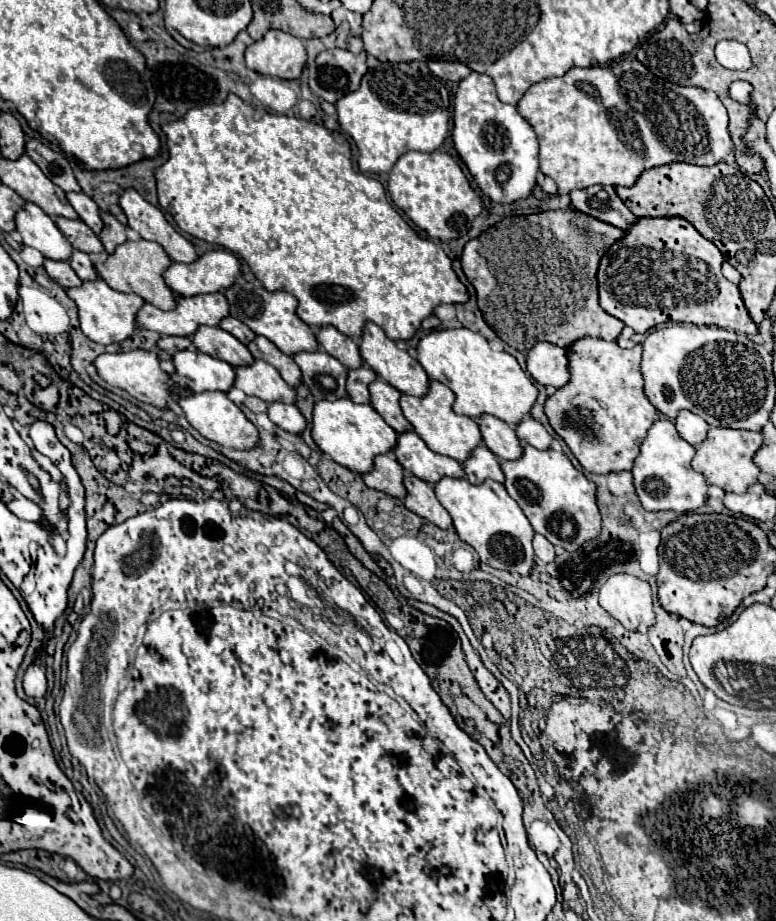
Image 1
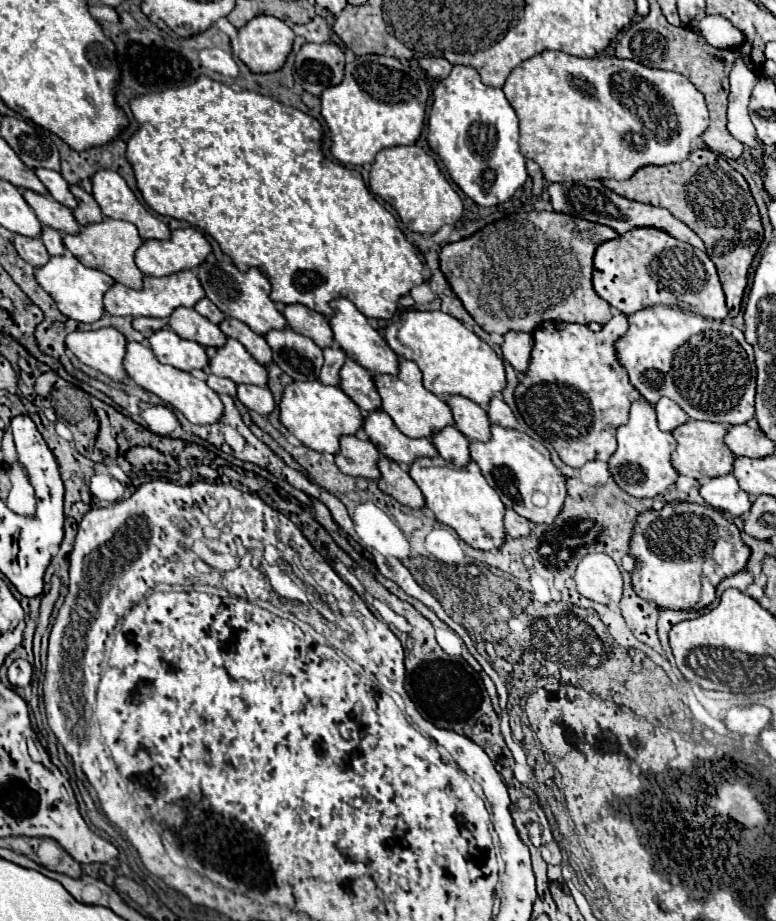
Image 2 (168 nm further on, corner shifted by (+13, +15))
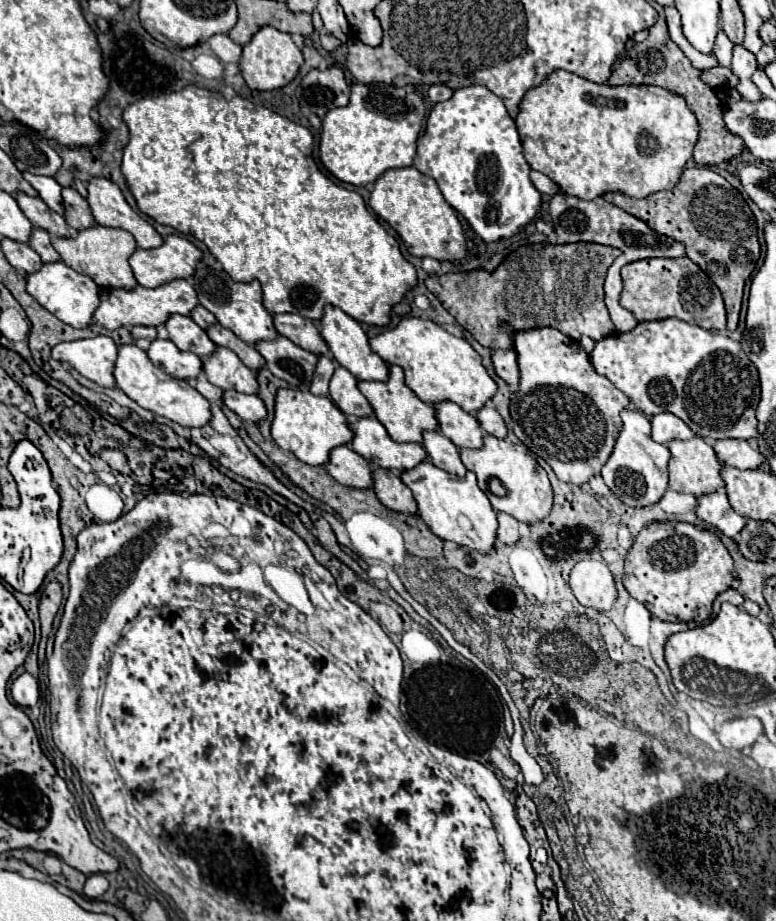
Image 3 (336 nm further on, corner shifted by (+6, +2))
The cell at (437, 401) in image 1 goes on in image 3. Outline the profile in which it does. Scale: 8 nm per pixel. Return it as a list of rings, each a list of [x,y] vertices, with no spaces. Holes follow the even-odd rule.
[[[389,365],[389,379],[387,381],[383,381],[383,383],[381,381],[359,381],[357,387],[367,397],[367,401],[371,403],[371,407],[375,411],[377,421],[387,429],[387,433],[393,441],[421,443],[423,431],[437,429],[433,405],[423,403],[419,397],[415,397],[415,393],[411,393],[411,389],[407,389],[407,385],[403,381],[403,369],[399,369],[399,365]]]

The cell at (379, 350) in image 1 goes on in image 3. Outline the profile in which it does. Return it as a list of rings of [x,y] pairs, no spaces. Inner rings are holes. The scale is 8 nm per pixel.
[[[327,305],[323,309],[323,317],[319,321],[319,333],[323,337],[323,341],[327,343],[329,351],[333,353],[335,361],[345,367],[349,373],[353,373],[357,379],[361,381],[387,381],[387,363],[371,351],[369,347],[369,339],[365,335],[365,331],[361,329],[361,325],[349,317],[347,313],[343,313],[339,307]]]

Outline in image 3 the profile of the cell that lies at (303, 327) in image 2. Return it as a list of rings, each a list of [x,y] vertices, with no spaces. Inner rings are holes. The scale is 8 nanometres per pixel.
[[[283,313],[273,317],[273,325],[279,335],[291,339],[297,347],[305,351],[311,351],[315,355],[325,355],[329,351],[323,337],[319,337],[319,329],[313,325],[311,319],[305,319],[297,313]]]

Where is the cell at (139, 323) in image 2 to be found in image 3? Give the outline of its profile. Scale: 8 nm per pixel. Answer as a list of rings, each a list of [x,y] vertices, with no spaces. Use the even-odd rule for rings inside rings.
[[[131,327],[131,337],[133,337],[134,343],[141,349],[147,350],[151,341],[157,337],[157,331],[155,327]]]

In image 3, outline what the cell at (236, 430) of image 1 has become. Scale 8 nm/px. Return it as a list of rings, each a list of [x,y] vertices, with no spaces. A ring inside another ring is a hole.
[[[133,343],[119,345],[117,361],[115,361],[115,367],[113,367],[113,377],[115,377],[115,385],[127,397],[131,397],[139,407],[149,409],[155,415],[167,417],[167,419],[183,425],[183,427],[199,427],[199,425],[205,425],[211,419],[209,401],[201,393],[197,393],[197,389],[193,389],[183,379],[167,379],[169,375],[163,373],[159,367],[155,367],[149,361],[147,353]]]

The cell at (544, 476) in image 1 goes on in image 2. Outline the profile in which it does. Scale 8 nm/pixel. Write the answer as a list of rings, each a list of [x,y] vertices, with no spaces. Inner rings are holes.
[[[494,424],[492,440],[472,442],[470,456],[480,466],[488,484],[498,492],[506,508],[512,508],[516,514],[524,516],[534,524],[554,524],[556,516],[564,508],[564,500],[568,494],[566,478],[554,466],[548,448],[540,440],[534,440],[524,432]]]

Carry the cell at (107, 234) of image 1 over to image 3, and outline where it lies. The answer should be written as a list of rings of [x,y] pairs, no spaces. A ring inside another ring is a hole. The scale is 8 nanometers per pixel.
[[[65,187],[61,191],[61,197],[63,197],[63,207],[65,207],[65,221],[71,229],[81,231],[95,225],[95,219],[91,217],[91,209],[87,201],[73,187]]]

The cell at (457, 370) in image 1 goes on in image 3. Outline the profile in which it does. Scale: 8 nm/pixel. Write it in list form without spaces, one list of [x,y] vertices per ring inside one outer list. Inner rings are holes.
[[[405,315],[397,327],[385,329],[369,339],[371,349],[389,365],[399,365],[405,373],[405,385],[425,403],[453,401],[463,411],[475,415],[497,391],[495,381],[481,365],[479,353],[465,341],[433,321]]]

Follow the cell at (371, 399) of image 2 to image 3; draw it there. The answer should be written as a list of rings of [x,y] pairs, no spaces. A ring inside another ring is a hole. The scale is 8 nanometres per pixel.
[[[335,367],[335,373],[329,381],[329,399],[347,415],[347,417],[373,417],[369,401],[359,393],[357,379],[343,367]]]

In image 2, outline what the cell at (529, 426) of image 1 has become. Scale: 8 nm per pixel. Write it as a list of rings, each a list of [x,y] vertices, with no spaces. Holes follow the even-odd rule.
[[[496,394],[490,404],[488,404],[488,418],[492,424],[504,426],[504,428],[516,428],[518,420],[514,416],[514,412],[510,410],[510,406],[504,402],[502,394]]]

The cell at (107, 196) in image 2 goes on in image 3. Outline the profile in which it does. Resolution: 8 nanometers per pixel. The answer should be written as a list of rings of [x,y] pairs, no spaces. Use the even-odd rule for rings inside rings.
[[[93,177],[87,183],[87,203],[91,207],[93,219],[103,227],[117,227],[129,231],[137,247],[153,249],[163,243],[163,237],[125,201],[123,193],[115,183],[105,177]]]

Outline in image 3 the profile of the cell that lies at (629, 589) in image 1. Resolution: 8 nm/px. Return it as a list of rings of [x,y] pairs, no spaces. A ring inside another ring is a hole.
[[[579,561],[569,573],[569,587],[577,601],[597,611],[609,611],[617,599],[611,571],[601,561]]]

